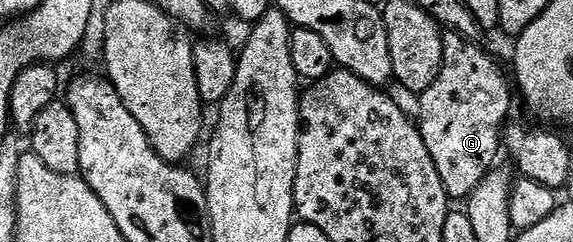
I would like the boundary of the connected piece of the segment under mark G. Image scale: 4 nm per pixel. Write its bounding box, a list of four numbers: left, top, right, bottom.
[418,30,513,201]

